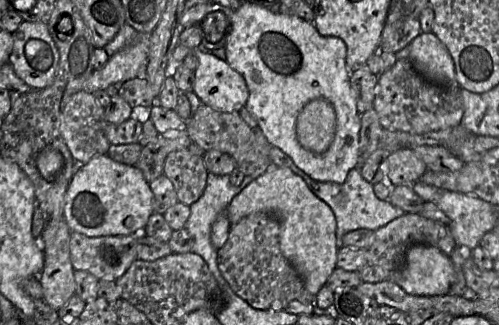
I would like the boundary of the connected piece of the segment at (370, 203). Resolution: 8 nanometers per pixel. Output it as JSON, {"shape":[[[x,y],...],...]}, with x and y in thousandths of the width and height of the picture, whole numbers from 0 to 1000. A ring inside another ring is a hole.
{"shape":[[[541,449],[539,480],[543,498],[553,514],[579,517],[593,538],[601,542],[617,569],[621,585],[647,622],[651,622],[669,652],[675,708],[673,732],[677,760],[685,757],[687,726],[715,705],[739,705],[754,711],[766,695],[772,695],[790,674],[806,665],[812,652],[796,634],[790,634],[780,618],[768,618],[754,606],[747,588],[747,569],[737,563],[723,542],[719,520],[699,526],[693,554],[683,566],[665,560],[633,557],[619,538],[601,523],[565,462],[551,449]]]}

